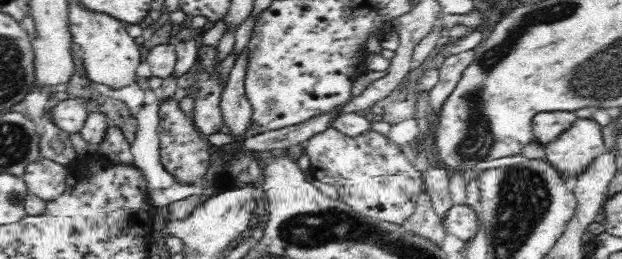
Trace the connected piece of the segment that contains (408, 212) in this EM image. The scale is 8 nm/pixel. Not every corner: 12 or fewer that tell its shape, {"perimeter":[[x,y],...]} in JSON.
{"perimeter":[[330,126],[303,145],[312,179],[401,225],[422,174],[391,139]]}

